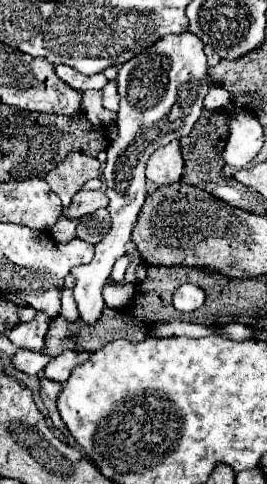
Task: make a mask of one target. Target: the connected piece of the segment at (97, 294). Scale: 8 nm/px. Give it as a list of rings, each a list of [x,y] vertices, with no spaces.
[[[190,31],[168,35],[156,41],[152,49],[140,53],[140,57],[126,61],[118,71],[118,139],[108,147],[108,161],[102,169],[106,195],[110,199],[108,211],[112,217],[112,229],[102,241],[94,245],[92,263],[74,267],[70,272],[76,280],[73,295],[84,323],[98,321],[104,307],[102,287],[108,283],[116,259],[126,253],[126,243],[130,241],[132,227],[136,225],[136,217],[146,199],[144,169],[148,157],[156,151],[156,147],[186,137],[204,109],[202,101],[210,89],[210,83],[206,81],[208,65],[202,49],[204,43]]]

